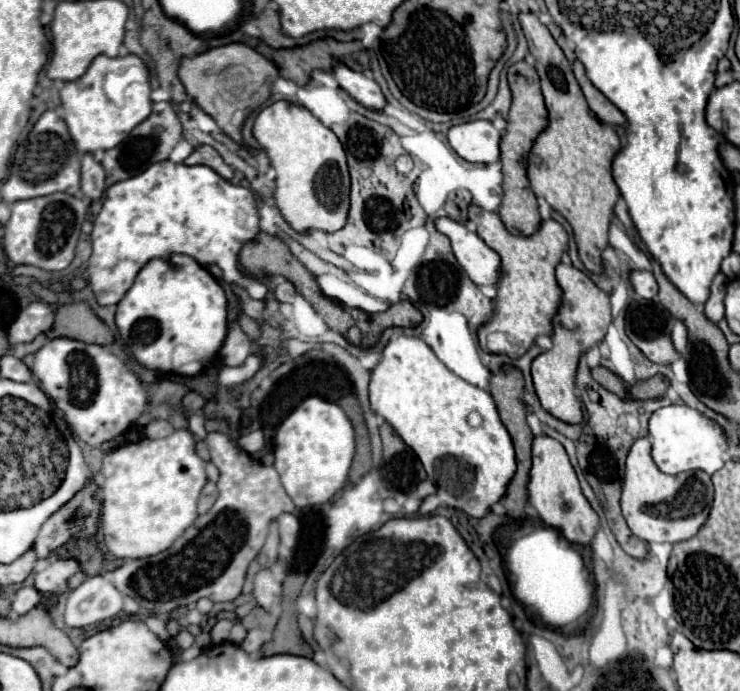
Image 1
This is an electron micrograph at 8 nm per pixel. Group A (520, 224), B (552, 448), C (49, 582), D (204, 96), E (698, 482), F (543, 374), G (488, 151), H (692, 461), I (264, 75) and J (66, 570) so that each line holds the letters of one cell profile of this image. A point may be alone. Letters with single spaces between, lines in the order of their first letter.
A
B
C J
D I
E
F
G
H

